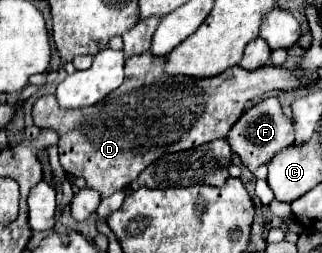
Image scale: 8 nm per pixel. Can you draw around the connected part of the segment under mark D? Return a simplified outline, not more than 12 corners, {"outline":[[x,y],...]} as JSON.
{"outline":[[150,53],[92,107],[34,103],[60,165],[108,197],[158,157],[226,137],[296,71],[166,75]]}

